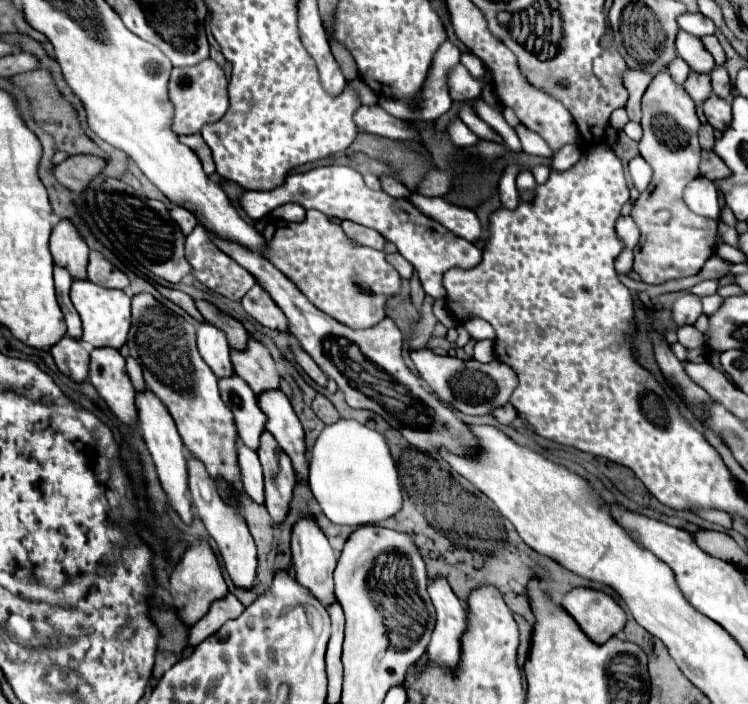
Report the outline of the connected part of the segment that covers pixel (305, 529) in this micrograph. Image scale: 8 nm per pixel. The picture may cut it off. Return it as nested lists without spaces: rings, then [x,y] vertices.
[[[300,519],[292,531],[292,561],[294,561],[294,571],[296,571],[296,581],[306,587],[314,599],[318,599],[326,609],[334,603],[338,603],[334,595],[334,581],[332,573],[336,567],[336,557],[334,551],[324,537],[324,533],[318,529],[314,519]]]

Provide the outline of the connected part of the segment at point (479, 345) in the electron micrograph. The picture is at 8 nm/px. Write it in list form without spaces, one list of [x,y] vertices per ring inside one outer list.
[[[494,340],[477,341],[474,345],[473,358],[481,363],[489,363],[494,360]]]

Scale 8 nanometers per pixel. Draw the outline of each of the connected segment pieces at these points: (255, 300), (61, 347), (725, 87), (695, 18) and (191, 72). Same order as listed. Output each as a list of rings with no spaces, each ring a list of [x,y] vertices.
[[[254,285],[242,299],[242,307],[246,309],[246,313],[260,323],[262,327],[268,329],[278,329],[276,325],[286,325],[284,321],[284,313],[280,313],[280,309],[276,309],[274,301],[268,297],[268,293],[264,293],[264,289],[260,289],[258,285]]]
[[[64,337],[52,347],[52,357],[62,375],[70,377],[74,383],[88,381],[88,363],[90,355],[82,341]]]
[[[714,67],[710,77],[712,77],[712,91],[716,95],[720,95],[722,99],[728,99],[732,95],[732,85],[730,85],[728,71],[724,67]]]
[[[682,13],[678,17],[678,25],[680,29],[696,35],[696,37],[704,37],[704,35],[712,35],[716,33],[714,23],[708,17],[702,17],[700,13]]]
[[[212,59],[200,61],[192,67],[174,67],[168,81],[168,99],[174,105],[172,131],[176,135],[194,135],[202,125],[218,121],[228,109],[228,81],[220,65]]]

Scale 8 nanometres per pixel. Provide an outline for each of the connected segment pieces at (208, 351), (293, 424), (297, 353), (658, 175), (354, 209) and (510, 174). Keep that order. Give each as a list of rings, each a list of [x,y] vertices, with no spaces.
[[[200,323],[196,329],[196,337],[198,337],[198,351],[206,361],[206,365],[212,369],[212,373],[216,375],[216,379],[232,377],[234,367],[230,361],[230,347],[226,335],[210,323]]]
[[[278,389],[272,393],[266,393],[258,401],[260,409],[268,417],[266,431],[274,435],[278,445],[284,453],[288,453],[296,483],[308,483],[308,459],[306,459],[306,441],[304,441],[304,429],[300,425],[300,419],[296,417],[288,397]]]
[[[290,345],[290,349],[292,349],[292,353],[294,353],[296,363],[306,371],[306,375],[308,375],[314,383],[318,383],[320,387],[326,387],[326,385],[328,385],[328,379],[324,377],[324,373],[320,373],[320,367],[318,367],[318,365],[316,365],[300,347]]]
[[[660,71],[642,97],[644,135],[640,139],[640,155],[654,169],[654,175],[648,189],[640,193],[632,207],[632,219],[642,233],[634,247],[634,271],[650,285],[698,275],[716,251],[716,221],[692,213],[682,199],[684,187],[698,177],[698,127],[700,121],[692,97],[688,97],[684,87],[676,85],[666,71]]]
[[[328,165],[318,167],[308,173],[290,175],[282,187],[276,191],[244,191],[240,195],[240,205],[246,211],[250,219],[254,219],[254,201],[276,201],[276,205],[284,203],[300,203],[308,209],[318,209],[330,219],[338,221],[354,221],[364,227],[376,229],[386,241],[394,243],[400,255],[404,255],[414,269],[418,271],[420,283],[424,287],[424,293],[434,299],[444,299],[444,287],[442,287],[442,275],[452,269],[472,269],[482,261],[482,251],[464,241],[462,237],[454,235],[452,231],[444,229],[438,221],[432,221],[430,217],[424,217],[412,201],[398,201],[394,197],[388,197],[384,191],[372,191],[366,187],[362,175],[346,165]]]
[[[510,165],[500,179],[500,201],[506,209],[516,209],[520,203],[518,191],[516,191],[516,173],[518,169],[514,165]]]

